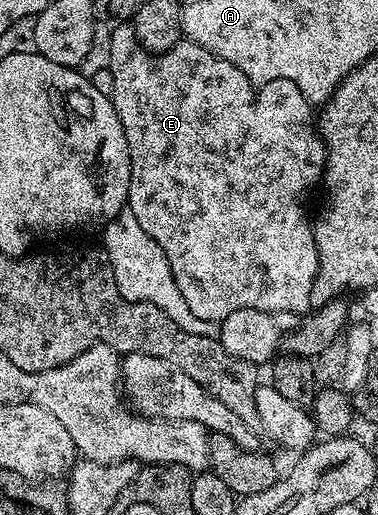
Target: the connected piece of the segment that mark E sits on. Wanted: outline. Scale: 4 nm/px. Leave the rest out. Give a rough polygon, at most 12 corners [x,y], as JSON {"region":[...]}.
{"region":[[111,30],[126,209],[193,316],[306,315],[293,80]]}

